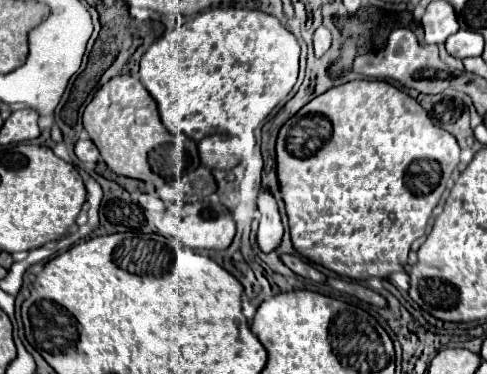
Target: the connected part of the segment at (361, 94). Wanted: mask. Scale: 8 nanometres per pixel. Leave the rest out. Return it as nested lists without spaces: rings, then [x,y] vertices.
[[[350,81],[312,99],[282,125],[276,161],[294,249],[342,277],[382,279],[404,271],[410,245],[424,235],[426,223],[446,189],[444,181],[452,177],[460,161],[460,147],[404,91],[386,81]]]

